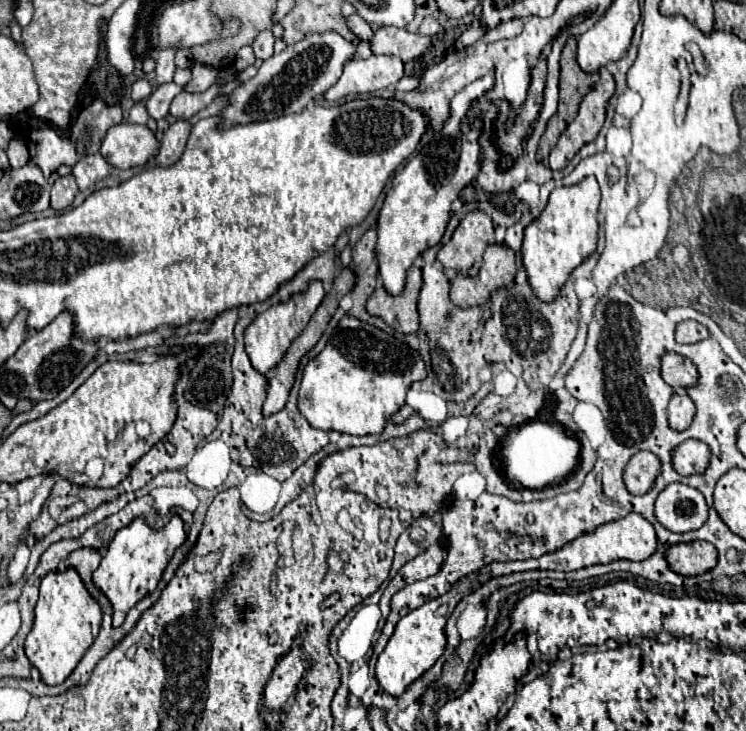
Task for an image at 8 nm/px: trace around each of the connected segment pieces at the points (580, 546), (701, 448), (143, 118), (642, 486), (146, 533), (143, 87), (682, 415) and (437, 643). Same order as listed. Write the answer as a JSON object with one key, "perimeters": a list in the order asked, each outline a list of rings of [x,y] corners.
{"perimeters":[[[[630,513],[618,521],[612,523],[604,523],[600,525],[594,533],[586,533],[580,535],[578,539],[574,539],[572,543],[568,543],[566,547],[542,555],[538,559],[526,559],[526,561],[508,561],[508,563],[492,563],[490,565],[490,575],[480,575],[474,573],[466,579],[462,579],[458,585],[464,585],[466,589],[462,591],[462,595],[474,589],[480,589],[482,583],[490,577],[502,577],[502,575],[510,575],[510,573],[518,573],[518,571],[530,571],[530,569],[554,569],[554,571],[576,571],[582,567],[590,567],[590,565],[600,565],[600,563],[612,563],[618,559],[628,559],[628,561],[644,561],[646,557],[654,555],[654,549],[658,547],[658,537],[656,531],[652,527],[650,521],[646,521],[642,515],[638,513]]],[[[688,439],[674,449],[672,465],[680,475],[704,473],[706,465],[710,465],[710,447],[702,441]]],[[[136,103],[136,105],[132,107],[132,111],[130,111],[130,117],[128,117],[128,121],[130,121],[130,123],[140,123],[140,125],[144,125],[144,123],[148,121],[146,107],[144,107],[142,103]]],[[[650,451],[636,453],[624,469],[624,483],[628,491],[634,495],[648,493],[658,477],[658,469],[662,469],[662,463],[654,453]]],[[[172,517],[170,523],[164,529],[150,529],[142,519],[134,519],[128,527],[120,529],[112,543],[108,545],[108,551],[100,563],[100,567],[94,571],[94,585],[108,597],[108,601],[112,603],[114,615],[112,615],[112,625],[118,627],[122,625],[126,613],[146,595],[150,595],[158,581],[162,579],[162,573],[166,569],[166,565],[170,563],[170,557],[174,555],[174,551],[186,541],[186,533],[182,529],[182,519],[180,517]]],[[[138,79],[132,85],[132,99],[134,101],[144,101],[144,99],[150,97],[150,93],[152,93],[152,87],[150,87],[150,83],[146,79]]],[[[678,389],[668,405],[668,421],[670,421],[670,429],[674,431],[684,431],[690,427],[690,421],[694,421],[694,413],[696,407],[692,403],[692,399],[686,395],[684,389]]],[[[438,599],[424,603],[422,607],[418,607],[416,611],[408,613],[406,617],[402,617],[396,625],[394,635],[390,637],[386,649],[380,653],[378,663],[376,663],[376,679],[380,683],[380,687],[394,695],[400,697],[418,677],[422,677],[444,653],[446,649],[446,615],[436,615],[438,609]]]]}

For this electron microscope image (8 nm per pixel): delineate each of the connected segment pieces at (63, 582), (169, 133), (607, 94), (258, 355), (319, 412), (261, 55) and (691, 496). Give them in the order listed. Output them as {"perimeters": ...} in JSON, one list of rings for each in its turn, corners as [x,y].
{"perimeters":[[[[74,569],[64,573],[48,573],[40,583],[40,599],[36,605],[34,627],[26,637],[26,657],[40,671],[46,685],[60,685],[76,669],[82,653],[94,643],[102,623],[102,609],[86,591]]],[[[176,121],[172,123],[160,137],[160,153],[156,155],[156,163],[166,167],[166,165],[174,165],[174,161],[178,161],[178,157],[182,157],[186,141],[190,135],[190,123],[188,121]]],[[[602,67],[600,81],[582,99],[576,119],[566,127],[566,131],[558,139],[558,145],[550,151],[550,169],[552,171],[564,169],[586,143],[596,139],[596,135],[600,133],[600,129],[604,125],[606,105],[608,105],[610,97],[614,95],[614,91],[616,91],[614,77]]],[[[312,281],[306,293],[294,295],[290,301],[286,303],[278,303],[268,307],[264,313],[260,313],[256,317],[256,321],[246,329],[244,333],[244,341],[246,341],[246,353],[254,365],[254,369],[262,375],[266,375],[270,369],[274,369],[274,365],[278,365],[278,361],[282,361],[282,357],[286,355],[286,349],[290,347],[290,343],[294,341],[294,337],[298,337],[298,333],[302,333],[302,329],[308,325],[310,317],[316,313],[318,305],[324,299],[324,287],[320,281]]],[[[346,315],[324,351],[304,367],[298,409],[314,429],[380,435],[386,421],[404,407],[410,385],[426,379],[426,375],[426,365],[416,349],[374,325]]],[[[262,31],[256,39],[254,39],[254,43],[252,43],[252,49],[254,49],[254,55],[258,57],[258,59],[270,59],[272,57],[272,53],[274,53],[274,35],[272,35],[272,31]]],[[[670,483],[656,499],[656,519],[674,533],[696,531],[708,519],[708,505],[698,489]]]]}

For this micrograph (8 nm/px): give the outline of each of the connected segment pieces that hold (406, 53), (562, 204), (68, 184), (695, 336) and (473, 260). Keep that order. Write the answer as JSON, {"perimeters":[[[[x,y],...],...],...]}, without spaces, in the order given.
{"perimeters":[[[[380,27],[372,37],[372,51],[382,55],[398,55],[402,61],[412,61],[432,47],[432,37],[410,33],[400,27]]],[[[586,177],[582,183],[572,187],[556,187],[550,193],[550,201],[542,215],[526,227],[522,243],[522,263],[528,273],[528,283],[540,301],[544,303],[554,301],[562,285],[566,285],[570,273],[584,259],[596,253],[598,205],[600,205],[598,183],[594,177]]],[[[66,175],[66,177],[58,177],[54,187],[52,187],[52,201],[50,201],[50,207],[56,209],[56,211],[64,211],[72,205],[74,197],[78,193],[78,187],[76,187],[76,181],[72,175]]],[[[682,321],[676,327],[676,341],[678,343],[696,343],[706,337],[710,337],[708,329],[698,321]]],[[[472,211],[460,221],[450,243],[442,245],[438,251],[438,261],[444,269],[454,269],[466,277],[476,277],[486,247],[494,243],[492,219],[482,211]]]]}

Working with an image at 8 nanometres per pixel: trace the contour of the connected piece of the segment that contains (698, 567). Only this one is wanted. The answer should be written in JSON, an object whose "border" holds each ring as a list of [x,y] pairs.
{"border":[[[692,541],[670,547],[666,559],[670,569],[680,575],[702,575],[718,563],[718,549],[708,541]]]}

